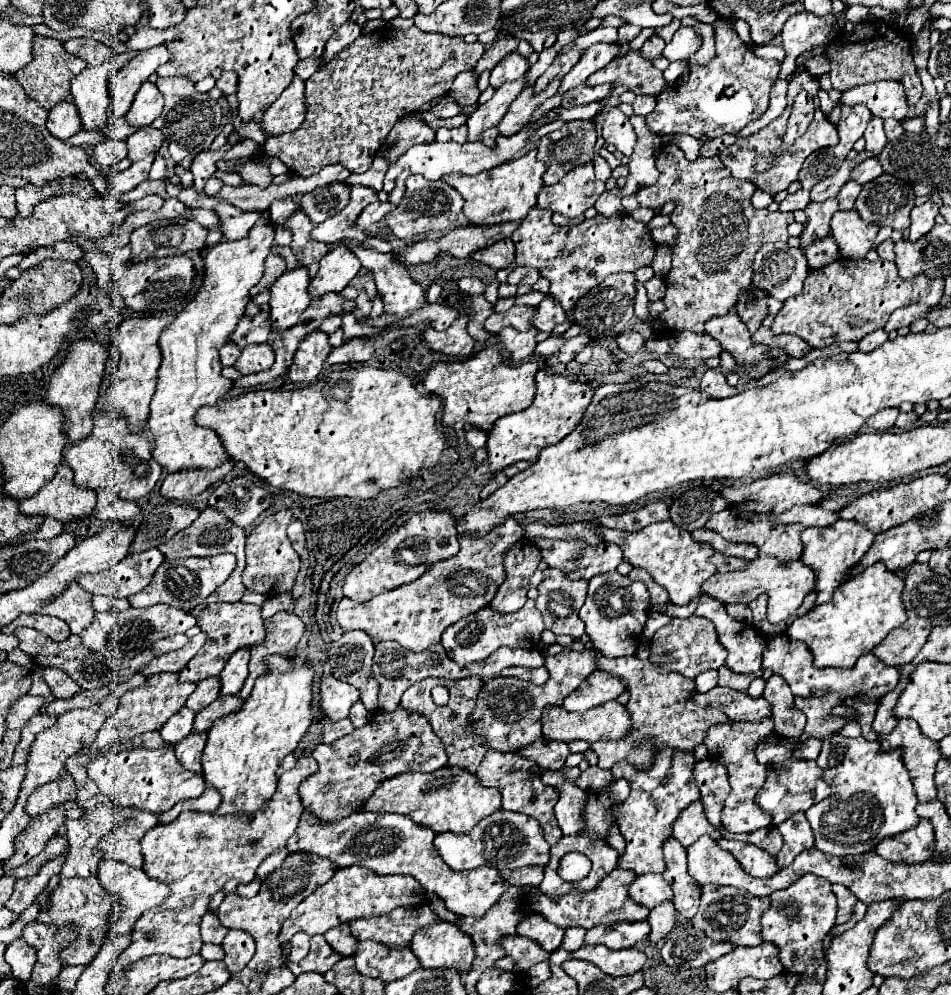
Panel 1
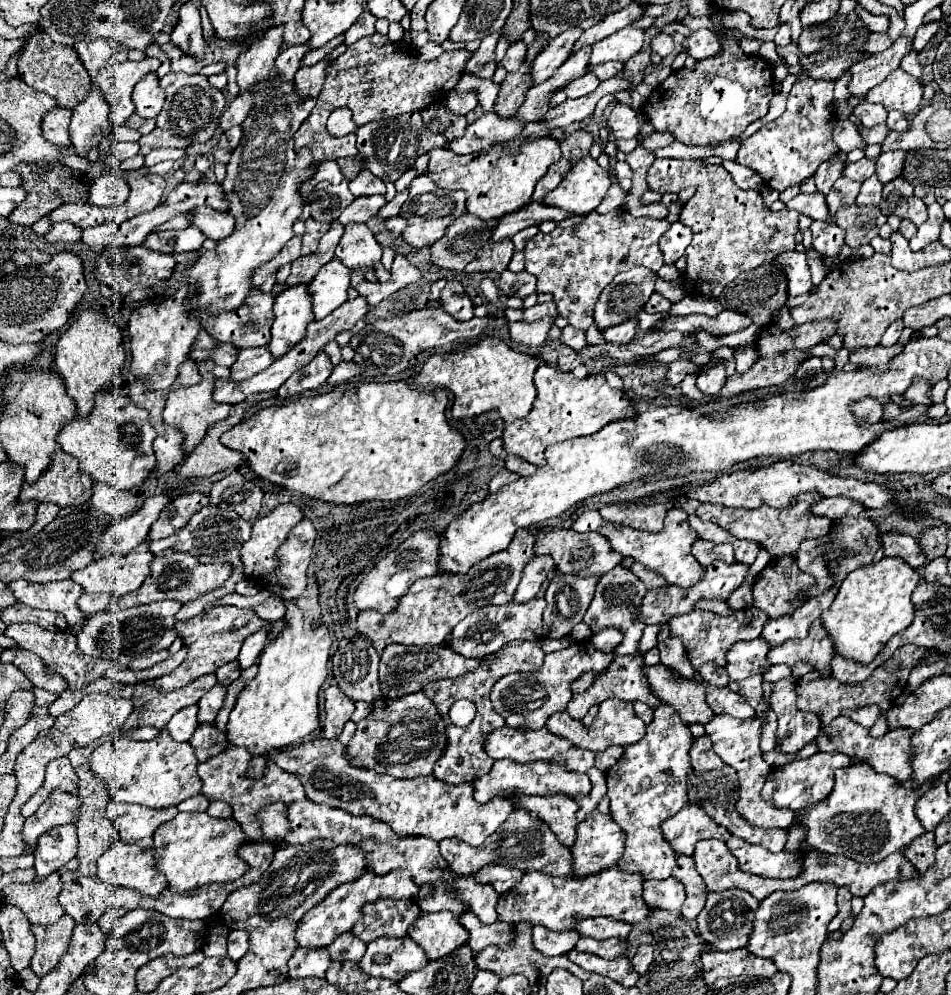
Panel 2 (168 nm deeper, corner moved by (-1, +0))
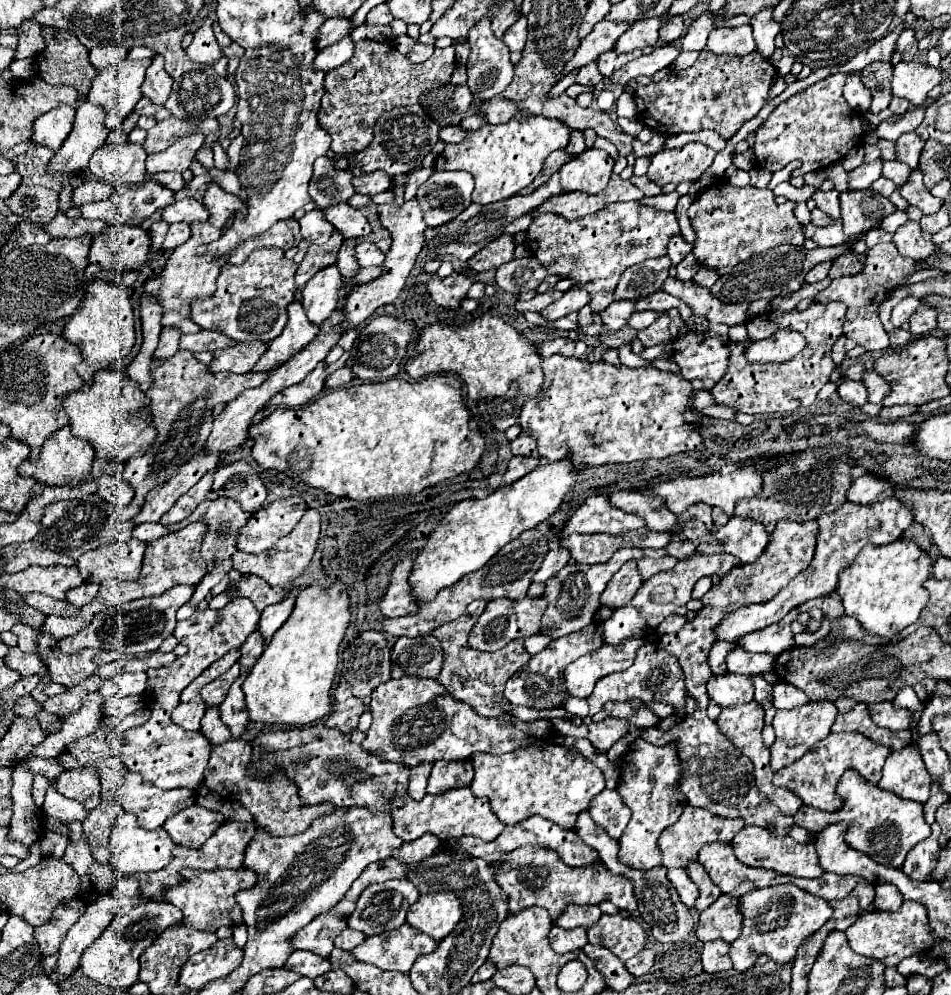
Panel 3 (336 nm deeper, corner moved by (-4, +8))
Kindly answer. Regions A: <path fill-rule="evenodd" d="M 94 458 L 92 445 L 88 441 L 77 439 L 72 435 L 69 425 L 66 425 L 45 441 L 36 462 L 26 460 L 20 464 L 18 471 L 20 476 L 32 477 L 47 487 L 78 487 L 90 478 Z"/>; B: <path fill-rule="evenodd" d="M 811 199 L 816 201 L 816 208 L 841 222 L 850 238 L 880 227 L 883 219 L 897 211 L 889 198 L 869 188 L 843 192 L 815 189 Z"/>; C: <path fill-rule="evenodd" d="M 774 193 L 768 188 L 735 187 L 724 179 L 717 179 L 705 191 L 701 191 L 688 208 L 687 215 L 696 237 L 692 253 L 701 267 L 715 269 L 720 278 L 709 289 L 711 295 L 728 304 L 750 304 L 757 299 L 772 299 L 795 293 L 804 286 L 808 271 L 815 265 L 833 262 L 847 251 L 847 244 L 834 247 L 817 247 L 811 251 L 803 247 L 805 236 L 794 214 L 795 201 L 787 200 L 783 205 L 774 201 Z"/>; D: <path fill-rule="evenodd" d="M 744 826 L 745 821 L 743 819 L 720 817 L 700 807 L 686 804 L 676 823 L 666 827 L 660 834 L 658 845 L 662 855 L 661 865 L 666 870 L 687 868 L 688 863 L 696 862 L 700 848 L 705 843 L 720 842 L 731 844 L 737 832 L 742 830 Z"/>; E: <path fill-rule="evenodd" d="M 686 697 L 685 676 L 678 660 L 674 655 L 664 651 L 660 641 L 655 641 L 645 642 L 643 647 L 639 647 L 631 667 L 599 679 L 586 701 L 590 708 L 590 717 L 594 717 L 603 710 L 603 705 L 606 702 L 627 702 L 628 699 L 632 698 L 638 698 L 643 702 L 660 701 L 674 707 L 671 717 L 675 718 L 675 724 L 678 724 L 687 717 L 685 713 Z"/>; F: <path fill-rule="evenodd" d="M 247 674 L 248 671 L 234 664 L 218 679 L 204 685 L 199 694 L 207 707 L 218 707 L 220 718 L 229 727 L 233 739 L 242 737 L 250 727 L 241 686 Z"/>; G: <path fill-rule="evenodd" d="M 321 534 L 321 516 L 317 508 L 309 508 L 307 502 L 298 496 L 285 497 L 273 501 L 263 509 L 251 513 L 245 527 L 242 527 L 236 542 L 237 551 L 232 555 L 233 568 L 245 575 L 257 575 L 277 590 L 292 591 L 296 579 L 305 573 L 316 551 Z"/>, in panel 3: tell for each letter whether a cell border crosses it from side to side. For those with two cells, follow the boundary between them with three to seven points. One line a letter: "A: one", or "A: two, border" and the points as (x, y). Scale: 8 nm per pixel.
A: one
B: two, border (840, 192), (838, 196), (840, 209), (838, 220)
C: two, border (801, 246), (790, 243), (774, 246), (741, 261), (730, 272), (721, 276)
D: one
E: one
F: two, border (243, 670), (231, 683), (218, 707)
G: two, border (307, 506), (291, 530), (271, 547), (255, 554), (237, 550)

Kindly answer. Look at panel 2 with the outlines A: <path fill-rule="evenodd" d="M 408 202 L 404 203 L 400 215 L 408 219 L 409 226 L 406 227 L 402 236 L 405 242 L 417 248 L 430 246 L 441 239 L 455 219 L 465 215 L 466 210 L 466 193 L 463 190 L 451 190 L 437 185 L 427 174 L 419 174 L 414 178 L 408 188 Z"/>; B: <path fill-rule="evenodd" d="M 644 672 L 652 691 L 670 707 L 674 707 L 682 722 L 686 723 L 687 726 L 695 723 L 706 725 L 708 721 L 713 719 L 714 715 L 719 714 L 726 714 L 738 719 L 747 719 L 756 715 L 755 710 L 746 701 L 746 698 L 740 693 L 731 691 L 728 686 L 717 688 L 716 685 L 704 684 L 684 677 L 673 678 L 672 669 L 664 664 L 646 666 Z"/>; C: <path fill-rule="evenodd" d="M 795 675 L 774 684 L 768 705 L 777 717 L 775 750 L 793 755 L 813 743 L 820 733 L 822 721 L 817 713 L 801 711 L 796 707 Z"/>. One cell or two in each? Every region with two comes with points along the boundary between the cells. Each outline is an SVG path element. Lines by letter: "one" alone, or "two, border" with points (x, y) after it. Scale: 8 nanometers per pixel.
A: one
B: two, border (705, 684), (703, 688), (704, 700), (714, 714)
C: one

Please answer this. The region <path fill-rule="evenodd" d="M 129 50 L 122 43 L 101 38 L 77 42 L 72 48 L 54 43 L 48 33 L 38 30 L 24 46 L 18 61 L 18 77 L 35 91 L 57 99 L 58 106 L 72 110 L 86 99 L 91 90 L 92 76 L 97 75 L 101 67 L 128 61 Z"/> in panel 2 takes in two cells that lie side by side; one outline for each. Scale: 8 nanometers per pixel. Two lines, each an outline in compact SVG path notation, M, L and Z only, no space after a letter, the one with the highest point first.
M41 30L36 31L24 46L18 61L18 77L35 91L42 91L57 99L58 106L71 110L86 99L92 84L92 76L89 76L79 60L77 51L72 47L54 43L49 34Z
M101 38L77 42L74 44L74 49L79 55L79 60L89 72L89 76L97 75L101 67L128 61L127 54L130 50L122 43Z

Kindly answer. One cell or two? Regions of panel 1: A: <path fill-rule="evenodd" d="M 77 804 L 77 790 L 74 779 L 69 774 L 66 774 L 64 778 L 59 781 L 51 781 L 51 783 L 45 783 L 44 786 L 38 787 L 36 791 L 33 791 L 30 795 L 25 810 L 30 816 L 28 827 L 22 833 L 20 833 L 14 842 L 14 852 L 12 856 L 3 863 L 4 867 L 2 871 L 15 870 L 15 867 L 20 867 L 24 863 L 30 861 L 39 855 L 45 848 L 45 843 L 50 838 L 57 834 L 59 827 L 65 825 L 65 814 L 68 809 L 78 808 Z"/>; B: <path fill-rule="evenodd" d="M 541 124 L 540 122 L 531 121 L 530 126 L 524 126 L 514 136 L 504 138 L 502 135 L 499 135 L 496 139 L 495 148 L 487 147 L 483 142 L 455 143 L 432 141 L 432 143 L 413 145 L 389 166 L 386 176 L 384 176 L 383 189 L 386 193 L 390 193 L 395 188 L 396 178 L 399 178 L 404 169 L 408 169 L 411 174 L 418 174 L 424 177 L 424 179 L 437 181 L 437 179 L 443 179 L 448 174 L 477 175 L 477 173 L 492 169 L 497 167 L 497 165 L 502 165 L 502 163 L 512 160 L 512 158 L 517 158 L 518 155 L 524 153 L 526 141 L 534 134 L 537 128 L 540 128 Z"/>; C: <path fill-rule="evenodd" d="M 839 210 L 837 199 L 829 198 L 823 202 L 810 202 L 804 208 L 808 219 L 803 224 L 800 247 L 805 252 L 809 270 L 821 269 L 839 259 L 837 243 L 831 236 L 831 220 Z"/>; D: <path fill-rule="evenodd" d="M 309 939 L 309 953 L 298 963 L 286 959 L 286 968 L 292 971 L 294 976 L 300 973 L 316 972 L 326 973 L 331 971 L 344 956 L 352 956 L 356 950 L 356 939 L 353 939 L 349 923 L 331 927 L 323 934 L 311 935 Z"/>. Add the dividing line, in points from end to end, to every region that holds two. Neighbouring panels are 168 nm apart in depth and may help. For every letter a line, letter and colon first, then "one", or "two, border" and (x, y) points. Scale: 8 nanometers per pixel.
A: two, border (76, 802), (66, 801), (31, 818)
B: one
C: two, border (830, 236), (823, 239), (819, 238), (804, 251)
D: two, border (323, 934), (322, 936), (330, 946), (345, 955)

